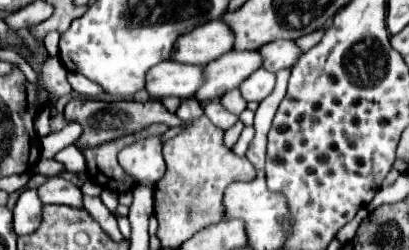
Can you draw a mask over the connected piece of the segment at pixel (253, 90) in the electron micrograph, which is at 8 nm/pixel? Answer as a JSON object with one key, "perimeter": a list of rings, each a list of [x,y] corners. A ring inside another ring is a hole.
{"perimeter":[[[259,68],[239,84],[239,90],[245,100],[261,102],[265,96],[269,96],[273,92],[273,86],[275,86],[275,74]]]}

